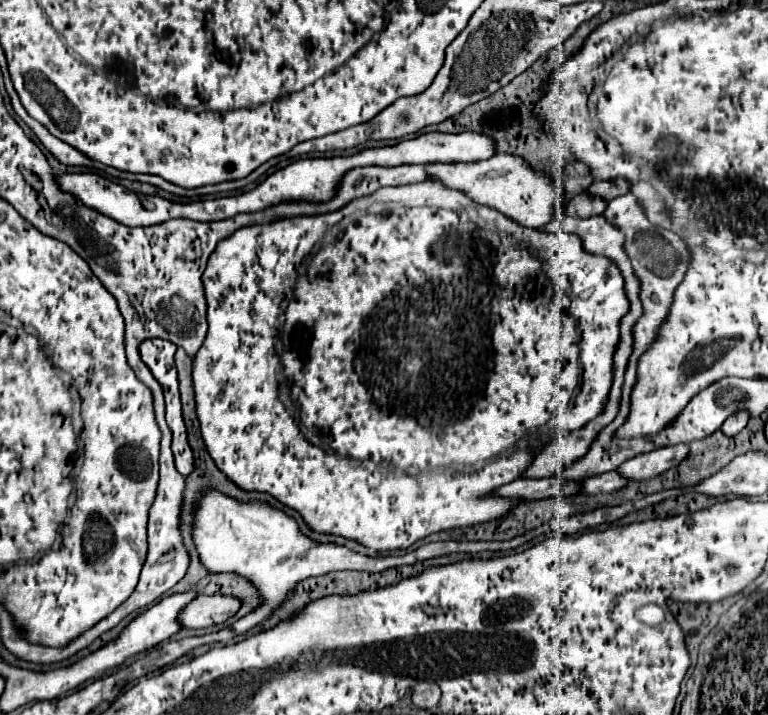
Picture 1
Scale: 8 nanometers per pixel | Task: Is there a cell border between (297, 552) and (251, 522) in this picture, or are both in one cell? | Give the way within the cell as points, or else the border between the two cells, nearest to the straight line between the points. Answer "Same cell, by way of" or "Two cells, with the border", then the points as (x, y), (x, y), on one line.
Same cell, by way of (276, 536)

